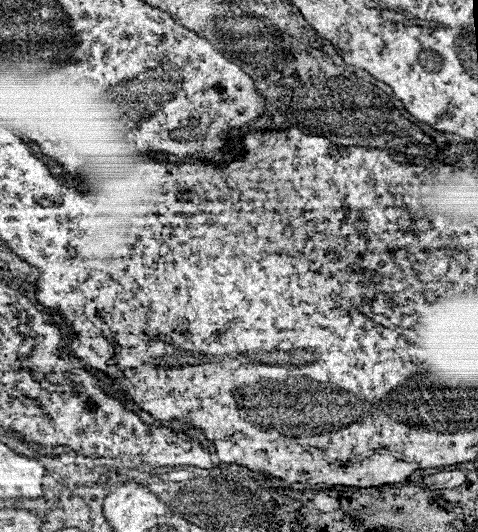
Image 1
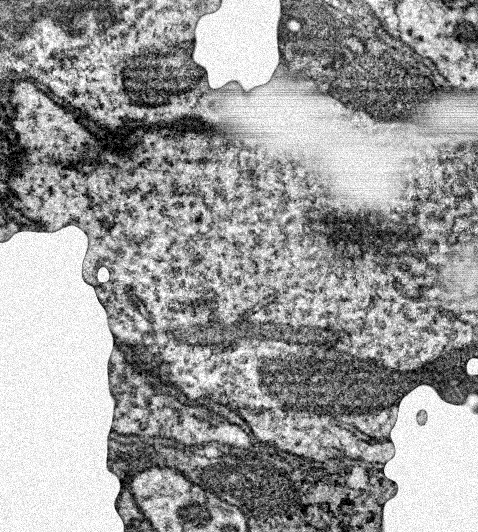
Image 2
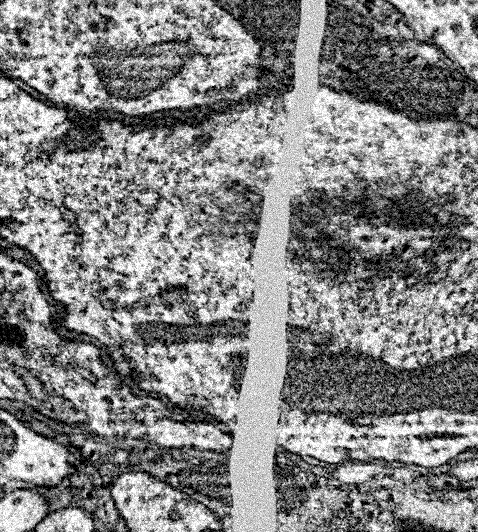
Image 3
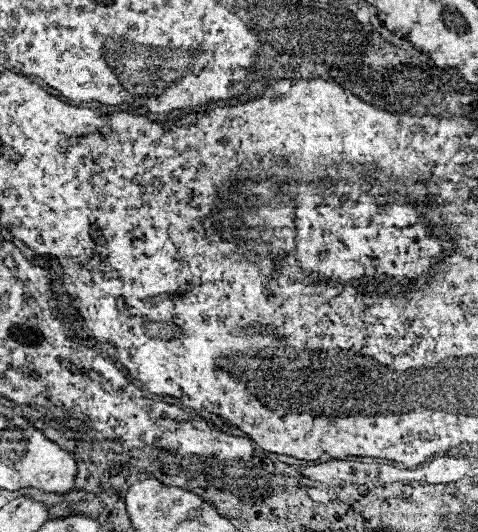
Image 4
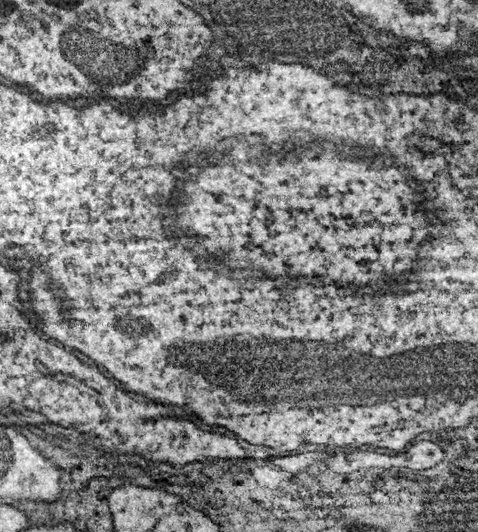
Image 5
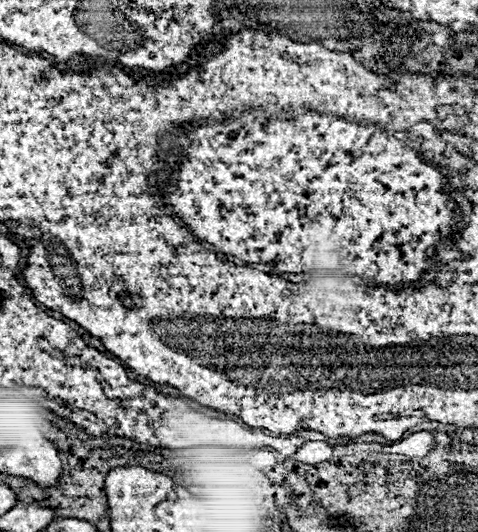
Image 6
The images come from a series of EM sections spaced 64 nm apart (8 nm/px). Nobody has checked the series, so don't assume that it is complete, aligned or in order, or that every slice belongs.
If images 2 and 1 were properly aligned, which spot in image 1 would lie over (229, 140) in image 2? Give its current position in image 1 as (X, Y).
(188, 166)

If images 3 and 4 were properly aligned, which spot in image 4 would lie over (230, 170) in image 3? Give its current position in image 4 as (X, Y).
(249, 171)

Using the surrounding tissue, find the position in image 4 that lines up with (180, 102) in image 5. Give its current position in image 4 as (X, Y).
(212, 108)

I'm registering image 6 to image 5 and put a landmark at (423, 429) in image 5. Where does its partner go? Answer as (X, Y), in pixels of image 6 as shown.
(424, 417)

